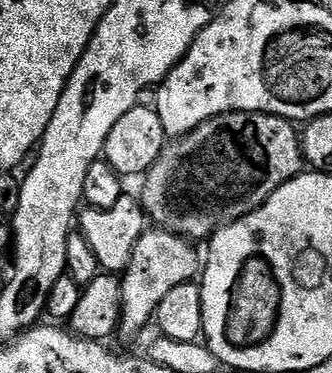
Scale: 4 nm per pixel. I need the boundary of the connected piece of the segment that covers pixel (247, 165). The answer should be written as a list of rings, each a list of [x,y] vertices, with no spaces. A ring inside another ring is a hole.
[[[225,113],[208,119],[192,132],[167,144],[154,166],[144,174],[140,200],[147,218],[157,228],[194,243],[205,242],[219,229],[259,209],[279,187],[298,176],[303,169],[302,139],[295,122],[268,113]]]

